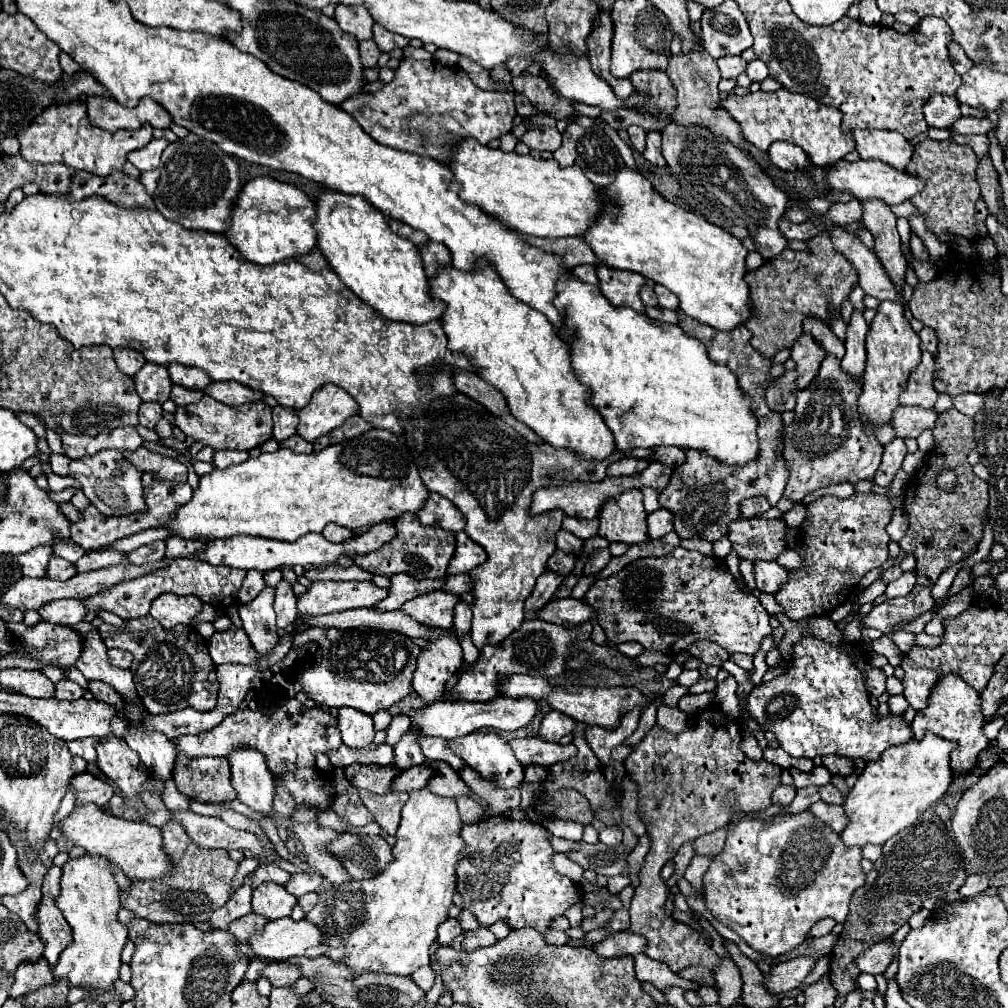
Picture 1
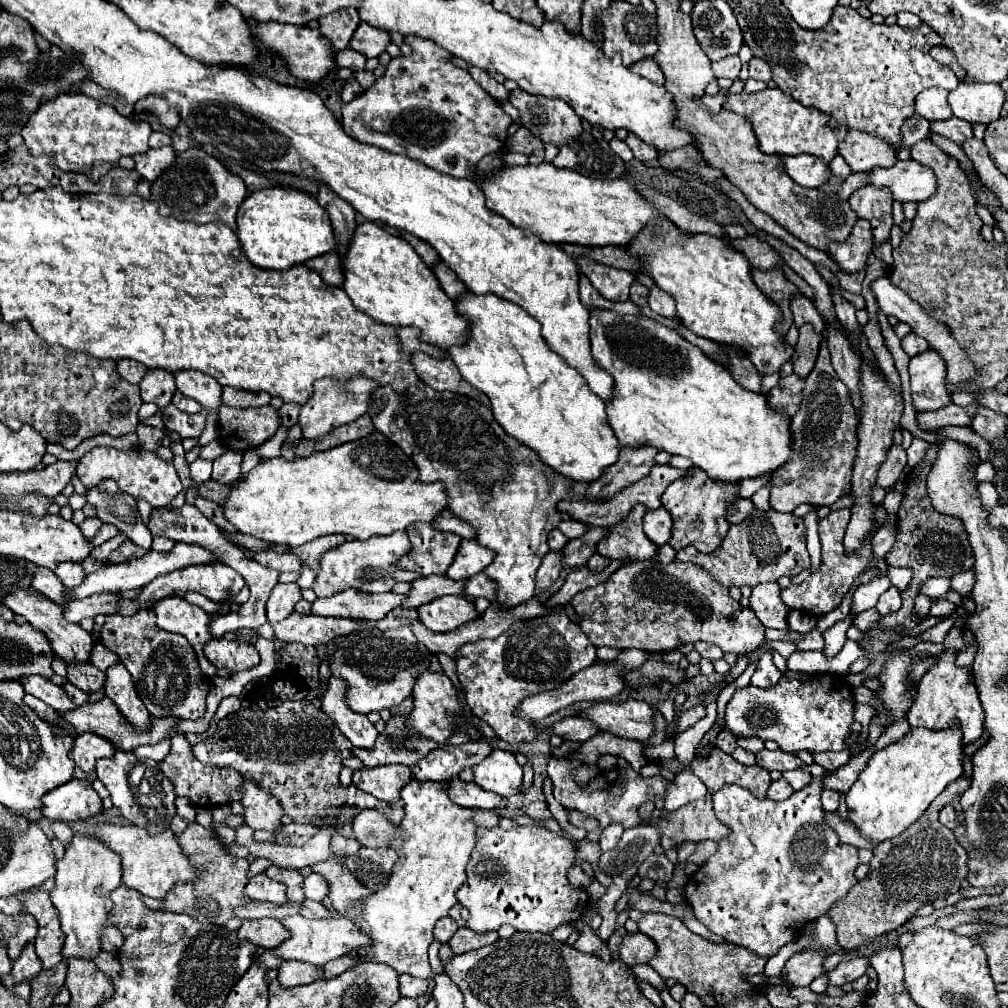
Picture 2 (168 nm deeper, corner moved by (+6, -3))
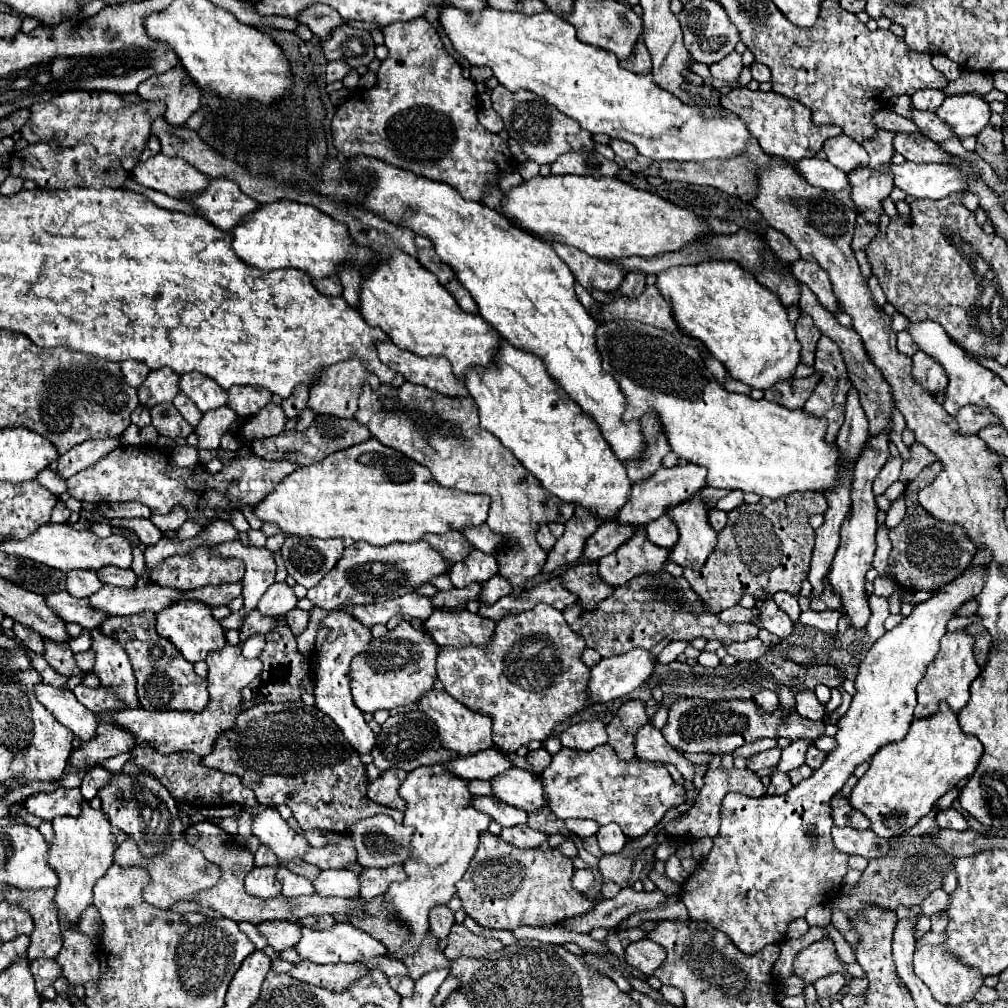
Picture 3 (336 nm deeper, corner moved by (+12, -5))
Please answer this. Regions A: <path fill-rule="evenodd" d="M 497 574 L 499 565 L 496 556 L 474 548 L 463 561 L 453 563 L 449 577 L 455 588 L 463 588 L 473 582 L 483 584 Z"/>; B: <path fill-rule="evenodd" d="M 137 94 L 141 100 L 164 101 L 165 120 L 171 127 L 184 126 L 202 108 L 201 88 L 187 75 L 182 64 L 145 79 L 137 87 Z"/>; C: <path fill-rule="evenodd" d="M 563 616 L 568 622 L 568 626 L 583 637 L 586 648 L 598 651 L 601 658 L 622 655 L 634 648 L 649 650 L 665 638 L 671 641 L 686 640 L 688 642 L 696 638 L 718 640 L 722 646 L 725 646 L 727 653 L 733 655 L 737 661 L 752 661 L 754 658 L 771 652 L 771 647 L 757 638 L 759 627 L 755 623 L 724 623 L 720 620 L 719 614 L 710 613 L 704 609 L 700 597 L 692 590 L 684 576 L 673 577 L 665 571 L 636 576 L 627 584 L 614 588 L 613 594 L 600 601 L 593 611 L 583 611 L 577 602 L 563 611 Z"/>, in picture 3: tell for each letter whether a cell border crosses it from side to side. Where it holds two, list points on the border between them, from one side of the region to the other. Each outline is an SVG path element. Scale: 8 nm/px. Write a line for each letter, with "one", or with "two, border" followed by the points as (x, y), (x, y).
A: one
B: one
C: two, border (756, 638), (740, 641), (724, 645)

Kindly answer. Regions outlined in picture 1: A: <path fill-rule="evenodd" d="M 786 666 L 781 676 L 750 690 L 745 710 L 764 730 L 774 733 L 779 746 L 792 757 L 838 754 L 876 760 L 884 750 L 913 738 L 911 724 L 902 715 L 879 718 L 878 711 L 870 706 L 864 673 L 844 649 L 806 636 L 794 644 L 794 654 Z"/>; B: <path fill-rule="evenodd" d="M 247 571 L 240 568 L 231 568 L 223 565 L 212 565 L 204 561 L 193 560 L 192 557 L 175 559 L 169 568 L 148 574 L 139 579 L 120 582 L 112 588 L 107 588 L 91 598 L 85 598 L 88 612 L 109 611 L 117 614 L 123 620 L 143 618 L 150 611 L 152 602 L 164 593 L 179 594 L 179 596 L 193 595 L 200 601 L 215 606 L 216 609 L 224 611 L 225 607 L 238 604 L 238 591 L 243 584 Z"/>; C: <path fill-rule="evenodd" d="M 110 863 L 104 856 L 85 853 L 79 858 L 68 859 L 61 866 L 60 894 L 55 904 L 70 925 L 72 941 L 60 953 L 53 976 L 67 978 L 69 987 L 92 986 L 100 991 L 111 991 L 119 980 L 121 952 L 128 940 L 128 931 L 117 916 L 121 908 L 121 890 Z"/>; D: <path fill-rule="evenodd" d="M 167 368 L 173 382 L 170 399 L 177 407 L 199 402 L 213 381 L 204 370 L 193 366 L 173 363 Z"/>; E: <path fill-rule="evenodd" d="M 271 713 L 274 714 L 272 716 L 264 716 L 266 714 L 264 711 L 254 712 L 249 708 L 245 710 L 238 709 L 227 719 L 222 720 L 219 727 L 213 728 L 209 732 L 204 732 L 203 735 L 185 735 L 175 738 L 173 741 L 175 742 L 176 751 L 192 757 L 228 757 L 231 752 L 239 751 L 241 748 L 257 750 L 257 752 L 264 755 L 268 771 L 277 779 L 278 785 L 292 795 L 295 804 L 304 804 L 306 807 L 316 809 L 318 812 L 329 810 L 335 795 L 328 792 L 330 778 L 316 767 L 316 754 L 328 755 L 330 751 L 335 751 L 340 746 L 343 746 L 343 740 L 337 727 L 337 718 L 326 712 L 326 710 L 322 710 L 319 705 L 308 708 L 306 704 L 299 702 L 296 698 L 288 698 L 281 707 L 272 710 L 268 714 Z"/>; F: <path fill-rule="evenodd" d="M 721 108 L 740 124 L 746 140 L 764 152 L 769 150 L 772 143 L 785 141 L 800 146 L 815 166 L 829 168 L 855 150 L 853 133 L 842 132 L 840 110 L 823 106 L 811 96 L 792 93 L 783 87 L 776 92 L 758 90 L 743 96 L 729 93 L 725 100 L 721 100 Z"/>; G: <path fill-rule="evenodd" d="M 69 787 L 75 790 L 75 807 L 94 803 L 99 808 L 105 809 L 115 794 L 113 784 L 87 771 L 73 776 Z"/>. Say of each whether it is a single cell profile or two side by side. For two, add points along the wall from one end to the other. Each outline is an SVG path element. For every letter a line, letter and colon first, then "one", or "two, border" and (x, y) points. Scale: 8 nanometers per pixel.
A: one
B: one
C: one
D: two, border (173, 385), (176, 384), (203, 393)
E: one
F: one
G: one

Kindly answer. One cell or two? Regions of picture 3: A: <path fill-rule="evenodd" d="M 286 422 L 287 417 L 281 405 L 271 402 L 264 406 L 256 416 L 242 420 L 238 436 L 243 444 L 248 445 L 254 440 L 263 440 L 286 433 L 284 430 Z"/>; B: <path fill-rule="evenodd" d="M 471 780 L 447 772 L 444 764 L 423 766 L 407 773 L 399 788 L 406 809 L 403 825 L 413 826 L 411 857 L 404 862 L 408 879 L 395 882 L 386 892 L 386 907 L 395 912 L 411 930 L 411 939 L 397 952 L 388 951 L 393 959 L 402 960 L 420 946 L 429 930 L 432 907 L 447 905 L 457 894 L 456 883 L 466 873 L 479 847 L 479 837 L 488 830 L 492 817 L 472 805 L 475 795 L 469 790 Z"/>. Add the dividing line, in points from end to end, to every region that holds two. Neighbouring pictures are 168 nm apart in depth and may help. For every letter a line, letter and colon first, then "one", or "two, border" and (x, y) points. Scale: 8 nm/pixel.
A: one
B: one

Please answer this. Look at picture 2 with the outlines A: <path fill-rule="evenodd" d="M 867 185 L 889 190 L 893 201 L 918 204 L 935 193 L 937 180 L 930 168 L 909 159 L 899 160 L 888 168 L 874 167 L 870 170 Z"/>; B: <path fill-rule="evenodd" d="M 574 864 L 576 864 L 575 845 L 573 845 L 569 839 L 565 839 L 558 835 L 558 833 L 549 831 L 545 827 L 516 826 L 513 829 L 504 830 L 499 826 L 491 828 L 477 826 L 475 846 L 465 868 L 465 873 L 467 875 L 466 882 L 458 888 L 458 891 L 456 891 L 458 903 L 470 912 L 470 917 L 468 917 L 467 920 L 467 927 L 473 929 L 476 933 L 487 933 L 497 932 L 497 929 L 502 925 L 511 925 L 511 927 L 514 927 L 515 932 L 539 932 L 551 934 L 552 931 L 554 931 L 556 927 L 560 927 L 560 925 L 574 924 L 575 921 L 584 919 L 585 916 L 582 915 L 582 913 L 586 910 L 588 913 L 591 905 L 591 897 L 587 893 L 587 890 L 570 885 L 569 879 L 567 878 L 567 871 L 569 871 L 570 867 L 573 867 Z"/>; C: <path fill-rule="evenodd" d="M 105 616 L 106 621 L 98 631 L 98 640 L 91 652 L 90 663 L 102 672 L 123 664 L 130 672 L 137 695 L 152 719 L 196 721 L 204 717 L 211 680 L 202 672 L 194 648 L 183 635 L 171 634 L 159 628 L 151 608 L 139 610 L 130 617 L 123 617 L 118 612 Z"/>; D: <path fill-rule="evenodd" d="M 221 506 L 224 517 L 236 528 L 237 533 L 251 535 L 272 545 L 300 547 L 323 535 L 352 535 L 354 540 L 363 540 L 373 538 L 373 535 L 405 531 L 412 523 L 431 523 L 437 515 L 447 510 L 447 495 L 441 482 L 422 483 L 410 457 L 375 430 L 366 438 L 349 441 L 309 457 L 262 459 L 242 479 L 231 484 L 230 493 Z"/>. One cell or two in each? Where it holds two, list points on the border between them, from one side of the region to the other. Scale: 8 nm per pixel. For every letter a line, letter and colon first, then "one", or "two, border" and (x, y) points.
A: one
B: one
C: two, border (97, 642), (109, 648), (119, 658), (121, 663)
D: one

